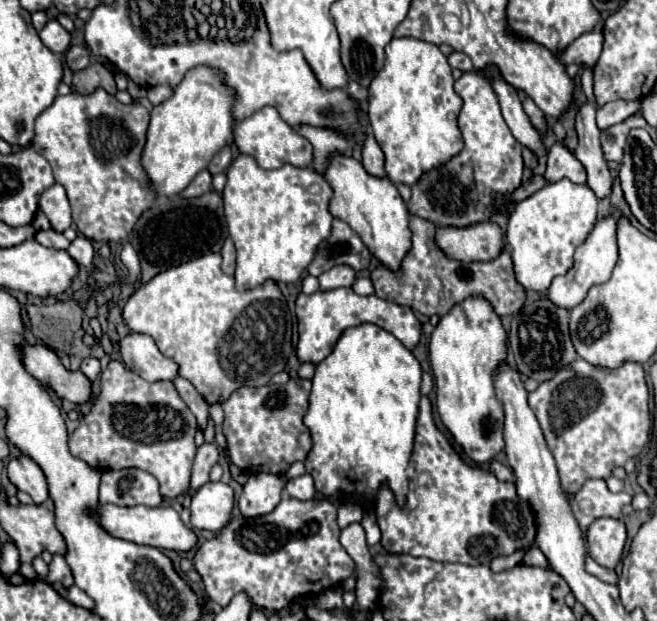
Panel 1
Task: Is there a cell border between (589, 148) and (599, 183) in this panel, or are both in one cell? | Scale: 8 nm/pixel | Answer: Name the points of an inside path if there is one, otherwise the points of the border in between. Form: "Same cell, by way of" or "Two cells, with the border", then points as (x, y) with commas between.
Same cell, by way of (598, 182)

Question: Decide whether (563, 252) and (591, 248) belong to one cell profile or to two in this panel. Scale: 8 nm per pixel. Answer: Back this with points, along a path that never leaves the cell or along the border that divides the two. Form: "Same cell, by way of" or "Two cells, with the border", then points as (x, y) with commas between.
Two cells, with the border (546, 294), (549, 291), (551, 282), (557, 276), (565, 275), (573, 268), (575, 250), (583, 244), (598, 220)

